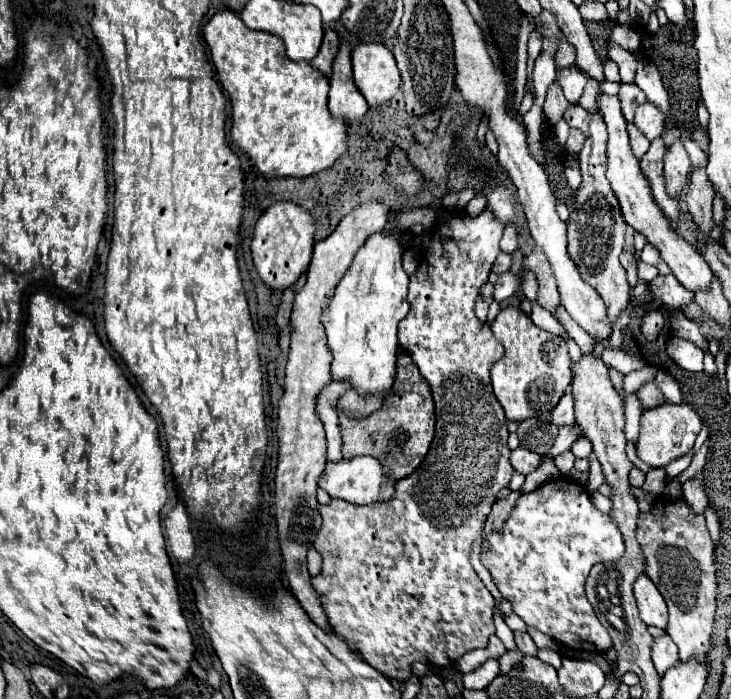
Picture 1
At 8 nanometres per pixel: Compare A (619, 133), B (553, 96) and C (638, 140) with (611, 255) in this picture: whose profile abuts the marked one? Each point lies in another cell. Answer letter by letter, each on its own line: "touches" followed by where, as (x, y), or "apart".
A: touches (606, 164)
B: touches (563, 111)
C: apart

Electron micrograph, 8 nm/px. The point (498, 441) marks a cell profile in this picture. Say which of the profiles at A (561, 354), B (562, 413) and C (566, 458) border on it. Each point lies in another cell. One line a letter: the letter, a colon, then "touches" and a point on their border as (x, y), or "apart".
A: touches (491, 369)
B: apart
C: apart

